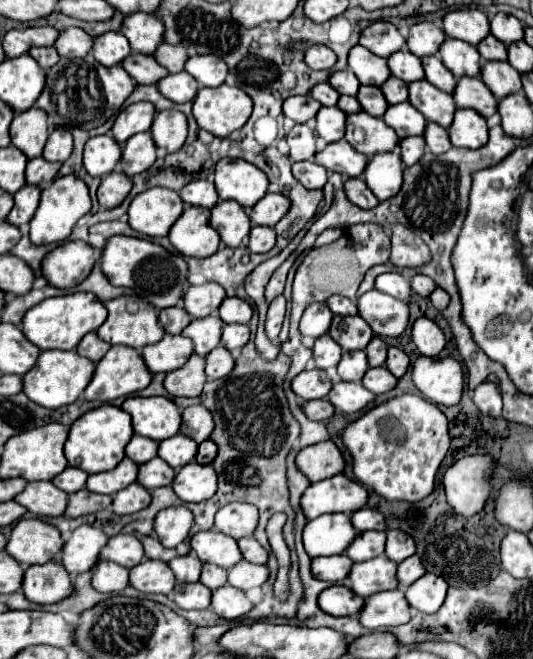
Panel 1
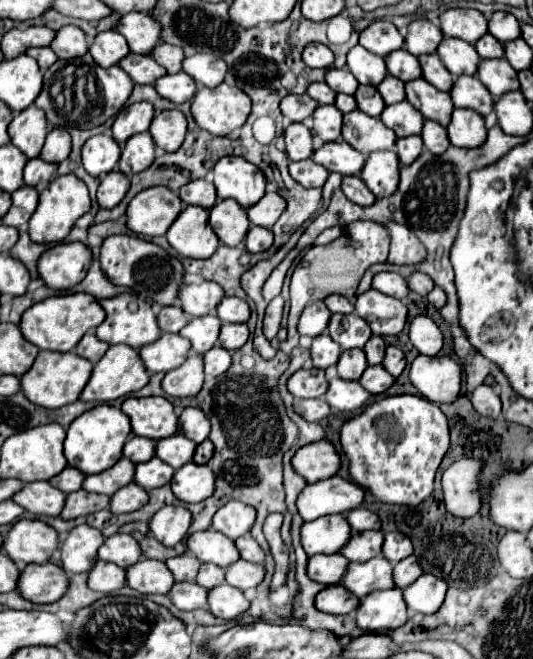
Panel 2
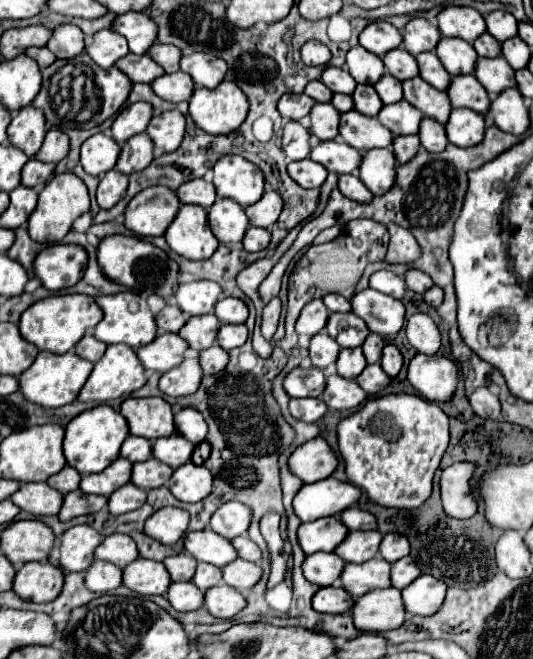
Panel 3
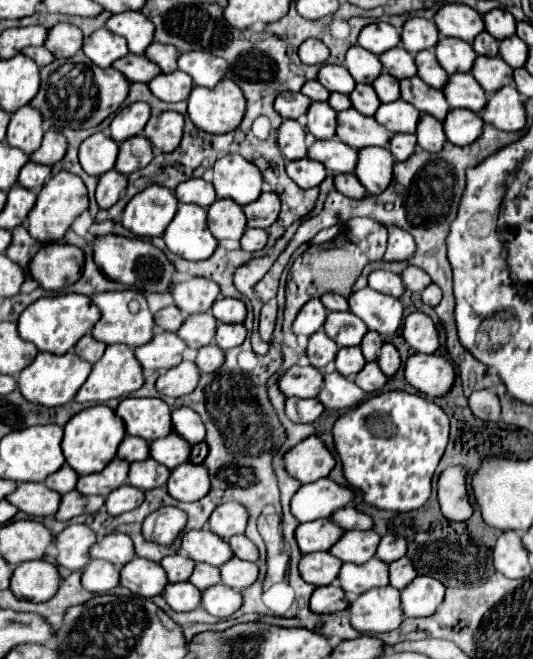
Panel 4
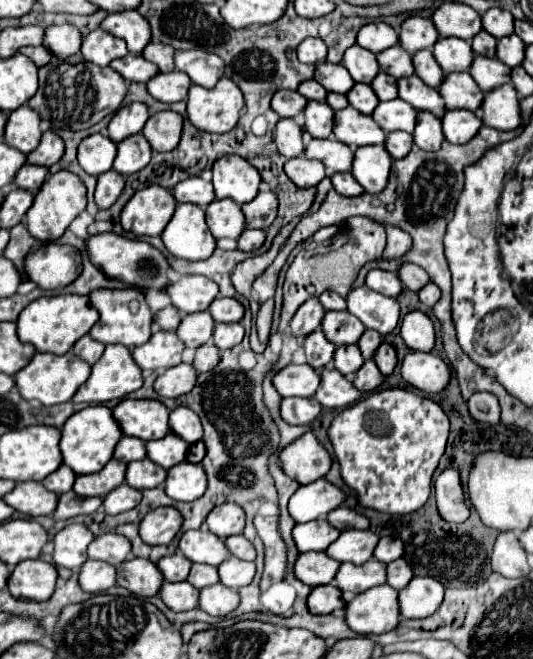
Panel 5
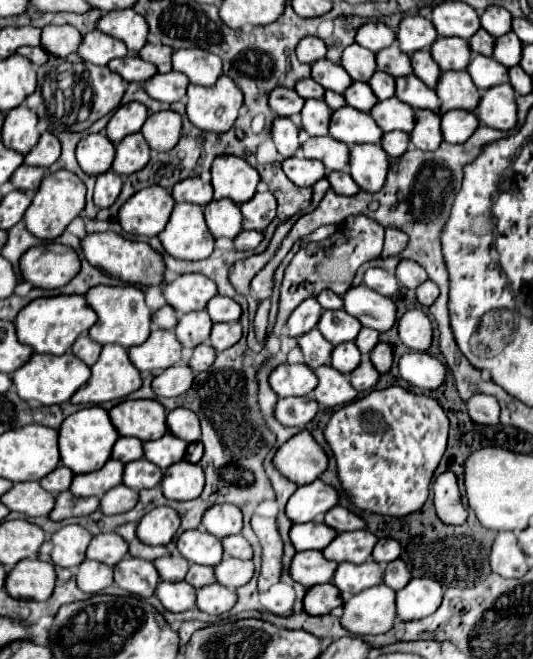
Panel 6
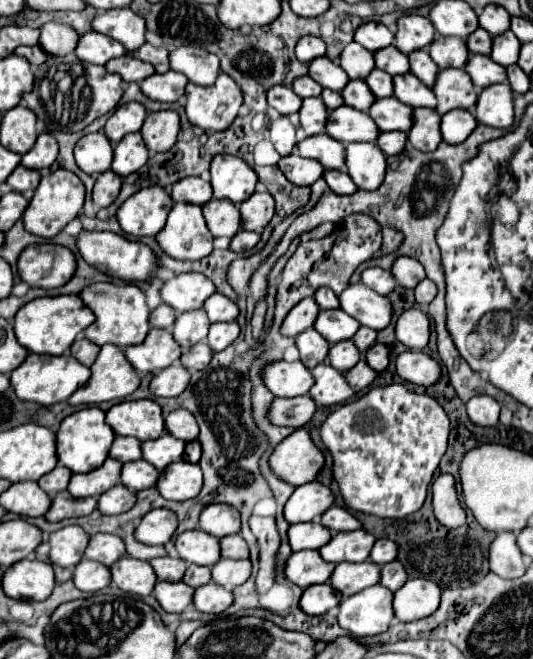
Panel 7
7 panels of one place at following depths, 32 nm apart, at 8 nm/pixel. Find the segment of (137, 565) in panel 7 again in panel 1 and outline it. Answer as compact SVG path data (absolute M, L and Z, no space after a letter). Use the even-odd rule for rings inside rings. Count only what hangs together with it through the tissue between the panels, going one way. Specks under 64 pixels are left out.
M144 560L130 570L130 586L146 594L170 594L176 586L176 580L166 562Z

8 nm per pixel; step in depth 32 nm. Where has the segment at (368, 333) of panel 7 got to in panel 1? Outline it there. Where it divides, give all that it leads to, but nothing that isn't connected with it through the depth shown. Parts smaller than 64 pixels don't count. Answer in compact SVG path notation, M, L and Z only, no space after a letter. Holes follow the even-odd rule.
M374 336L372 342L366 346L366 354L368 354L368 364L370 366L382 366L382 364L386 364L388 346L378 336Z

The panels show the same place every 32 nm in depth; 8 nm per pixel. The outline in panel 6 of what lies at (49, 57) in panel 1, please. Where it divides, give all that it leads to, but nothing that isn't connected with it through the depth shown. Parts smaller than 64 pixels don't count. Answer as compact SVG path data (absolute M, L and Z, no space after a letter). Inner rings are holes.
M22 46L22 48L18 48L18 54L22 54L22 56L30 58L30 62L32 62L36 68L38 68L38 66L42 66L42 64L46 64L46 60L48 60L48 56L50 56L42 46L36 46L36 48Z

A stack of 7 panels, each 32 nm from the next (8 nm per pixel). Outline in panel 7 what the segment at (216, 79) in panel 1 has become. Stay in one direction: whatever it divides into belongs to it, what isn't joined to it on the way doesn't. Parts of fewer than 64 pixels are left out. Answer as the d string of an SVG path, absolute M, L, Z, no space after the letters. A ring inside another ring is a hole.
M182 46L170 52L170 68L186 74L192 84L212 86L220 74L220 58L202 48Z

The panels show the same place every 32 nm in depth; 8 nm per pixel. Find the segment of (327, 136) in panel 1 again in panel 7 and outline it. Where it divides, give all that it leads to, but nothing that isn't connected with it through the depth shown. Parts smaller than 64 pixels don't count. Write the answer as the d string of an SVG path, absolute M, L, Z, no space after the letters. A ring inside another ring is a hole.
M304 98L300 108L300 126L308 136L326 132L326 116L328 108L320 98Z

